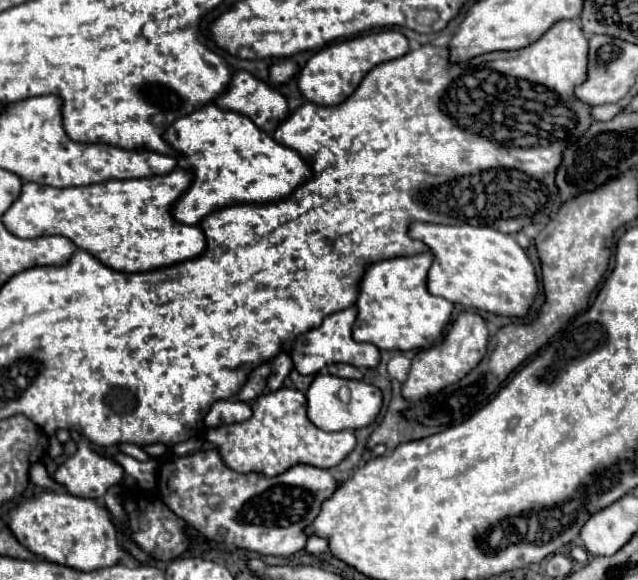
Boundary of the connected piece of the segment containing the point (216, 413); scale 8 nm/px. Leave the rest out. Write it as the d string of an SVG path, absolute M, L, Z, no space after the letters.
M219 400L205 416L205 426L215 428L219 424L233 424L251 418L251 406L241 400Z

